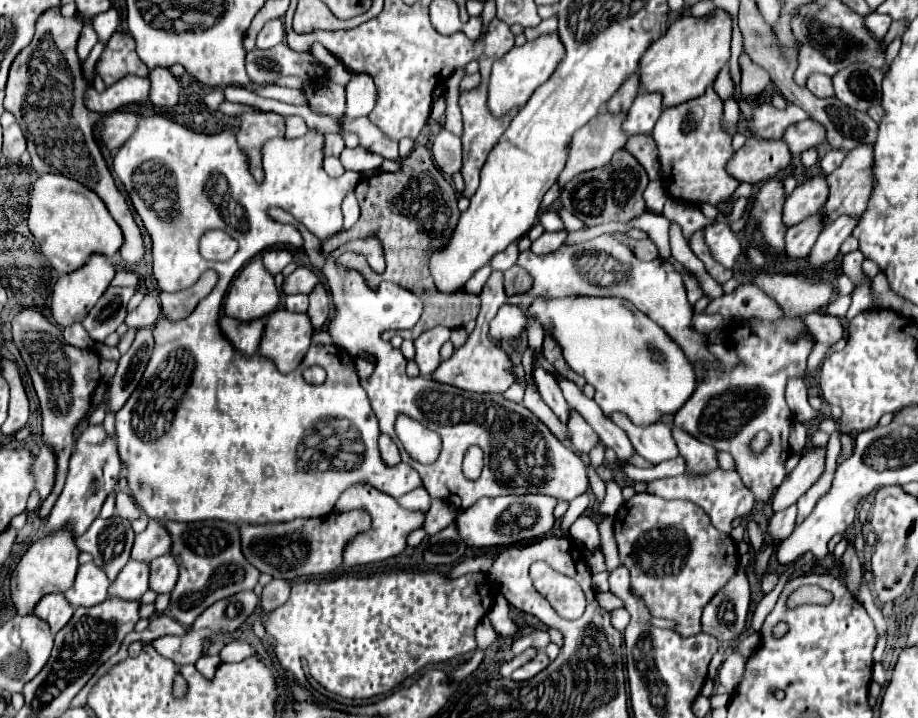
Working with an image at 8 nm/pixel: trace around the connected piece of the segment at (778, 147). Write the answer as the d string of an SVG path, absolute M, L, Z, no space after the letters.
M750 135L748 141L734 153L734 159L728 161L728 171L738 181L762 183L768 177L774 177L778 171L788 167L792 153L786 141L768 141L756 135Z

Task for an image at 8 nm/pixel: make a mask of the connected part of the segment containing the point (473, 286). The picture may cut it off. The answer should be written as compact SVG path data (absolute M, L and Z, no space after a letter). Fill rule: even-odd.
M486 265L486 267L482 267L482 269L478 269L470 279L468 279L468 283L466 283L466 291L470 291L470 293L480 293L482 291L482 287L484 287L484 283L486 283L486 279L490 277L490 273L492 273L492 269Z

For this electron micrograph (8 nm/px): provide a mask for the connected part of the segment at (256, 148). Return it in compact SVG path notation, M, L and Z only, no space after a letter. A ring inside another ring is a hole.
M254 111L240 115L240 128L236 139L242 153L248 157L248 169L252 177L261 183L264 180L264 170L260 163L260 149L264 141L274 137L284 137L284 117L272 111Z

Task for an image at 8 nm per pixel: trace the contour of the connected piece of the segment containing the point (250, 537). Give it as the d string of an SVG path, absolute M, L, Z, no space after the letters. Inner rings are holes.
M362 511L330 513L318 519L294 519L274 525L242 525L242 551L246 559L260 571L276 579L294 581L308 575L324 575L336 571L342 563L342 547L350 537L364 531L370 525L370 517Z

